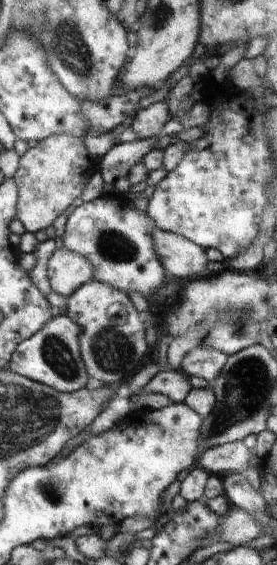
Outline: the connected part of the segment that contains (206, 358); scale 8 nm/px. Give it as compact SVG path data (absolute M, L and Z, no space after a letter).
M203 341L182 359L179 369L182 369L189 378L192 388L205 388L216 379L228 356L221 351L205 348Z

